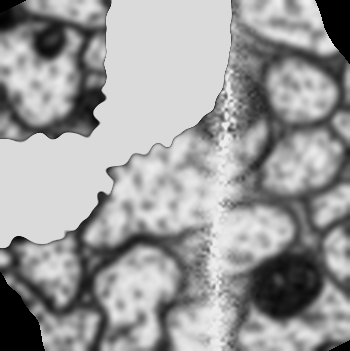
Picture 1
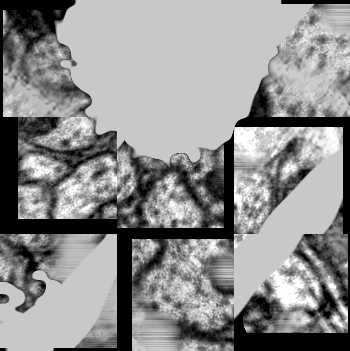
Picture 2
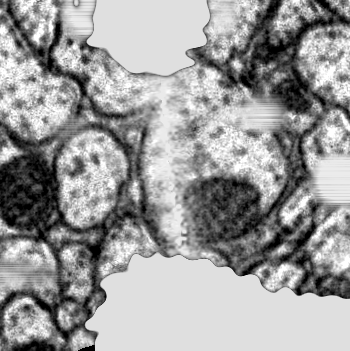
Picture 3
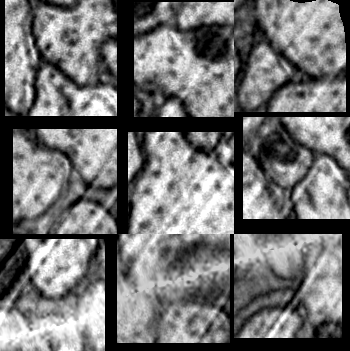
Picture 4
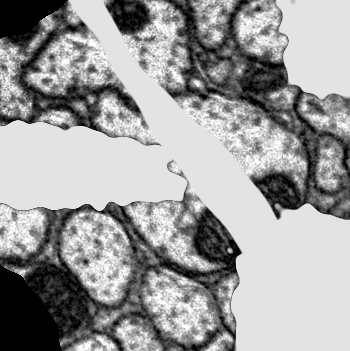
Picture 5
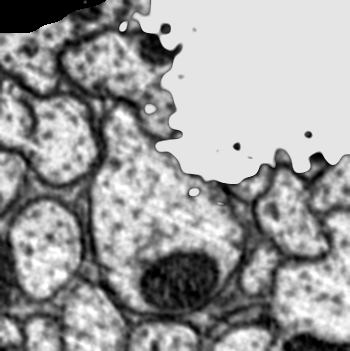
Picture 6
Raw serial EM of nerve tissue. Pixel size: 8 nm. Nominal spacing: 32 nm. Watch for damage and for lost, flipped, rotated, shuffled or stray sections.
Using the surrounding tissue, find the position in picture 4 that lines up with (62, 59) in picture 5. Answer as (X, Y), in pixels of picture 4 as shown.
(156, 51)

